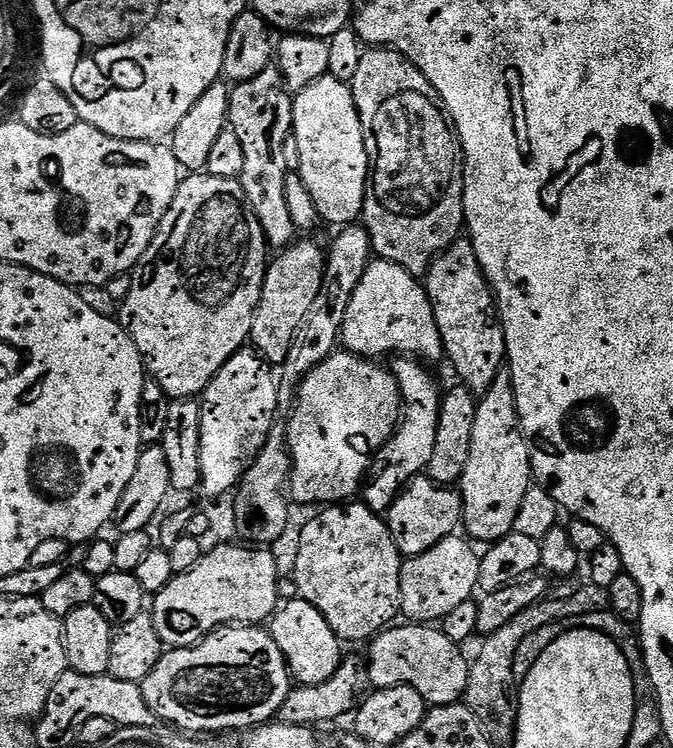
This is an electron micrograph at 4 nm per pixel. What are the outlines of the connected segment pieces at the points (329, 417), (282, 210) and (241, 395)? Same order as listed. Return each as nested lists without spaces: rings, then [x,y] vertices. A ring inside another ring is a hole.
[[[337,350],[304,381],[294,400],[296,409],[292,412],[292,421],[286,427],[288,451],[292,453],[290,496],[295,503],[297,500],[300,504],[331,506],[351,501],[355,497],[352,495],[361,491],[369,475],[368,467],[372,464],[372,455],[375,452],[377,455],[395,436],[402,421],[400,386],[396,377],[387,367],[383,368],[382,364],[356,356],[352,352]]]
[[[279,67],[262,70],[258,78],[242,82],[231,89],[228,97],[227,127],[238,134],[242,142],[242,154],[246,154],[246,166],[238,178],[250,206],[264,230],[264,237],[273,249],[283,250],[297,239],[298,229],[290,218],[290,206],[286,204],[286,142],[292,135],[294,96]]]
[[[241,350],[234,353],[224,363],[222,370],[209,382],[202,393],[200,409],[202,410],[202,492],[208,496],[224,496],[235,489],[249,464],[264,449],[264,443],[274,431],[272,423],[276,420],[276,407],[282,404],[277,377],[272,377],[273,369],[263,356],[252,350]]]

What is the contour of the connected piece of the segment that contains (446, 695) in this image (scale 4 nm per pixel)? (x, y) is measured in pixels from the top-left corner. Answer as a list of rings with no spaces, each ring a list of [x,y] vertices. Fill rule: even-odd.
[[[411,622],[405,628],[389,626],[371,641],[372,660],[370,659],[370,684],[373,689],[397,688],[399,684],[408,684],[418,694],[422,694],[425,705],[455,704],[461,699],[468,685],[469,657],[463,656],[461,645],[450,642],[443,630],[436,626],[425,626]]]

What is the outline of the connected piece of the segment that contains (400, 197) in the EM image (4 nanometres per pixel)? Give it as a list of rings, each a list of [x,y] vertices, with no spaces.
[[[369,47],[351,82],[354,102],[362,118],[368,151],[370,183],[364,199],[362,223],[370,234],[373,253],[397,263],[410,275],[427,277],[428,268],[449,246],[461,239],[464,218],[464,151],[451,116],[440,103],[440,92],[430,86],[426,74],[394,48]]]

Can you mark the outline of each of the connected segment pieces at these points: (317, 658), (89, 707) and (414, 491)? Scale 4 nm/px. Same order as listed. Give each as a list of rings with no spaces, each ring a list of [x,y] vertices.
[[[299,598],[288,600],[277,607],[270,620],[270,631],[274,642],[282,650],[289,673],[297,685],[321,684],[330,679],[338,670],[342,659],[342,641],[334,634],[330,622],[310,602]]]
[[[71,670],[61,674],[60,680],[54,685],[49,695],[48,705],[43,711],[42,722],[45,726],[52,732],[64,732],[68,727],[71,729],[77,722],[95,716],[110,718],[117,726],[129,728],[146,728],[155,725],[158,720],[157,713],[144,697],[141,685],[134,682],[122,682],[110,675],[91,676]]]
[[[421,474],[404,485],[396,501],[389,506],[386,519],[394,538],[394,546],[398,546],[401,557],[417,556],[453,535],[461,527],[464,498],[455,487],[436,484],[427,475]]]

